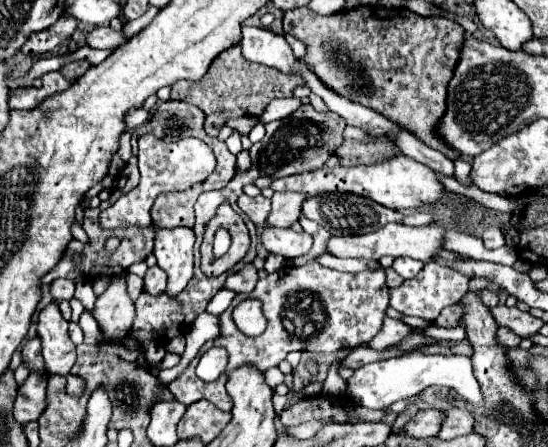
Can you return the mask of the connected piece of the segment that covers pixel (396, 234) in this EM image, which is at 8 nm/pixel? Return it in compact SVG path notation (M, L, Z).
M387 224L375 232L369 232L365 236L343 236L343 238L337 238L337 236L331 236L325 244L325 250L337 258L369 258L369 260L379 260L383 256L393 256L393 258L399 258L399 256L409 256L409 258L415 258L415 260L421 260L421 262L431 262L433 256L437 252L441 252L441 238L443 234L447 232L445 226L441 224L427 224L427 226L419 226L419 228L413 228L413 226L403 226L403 224Z

